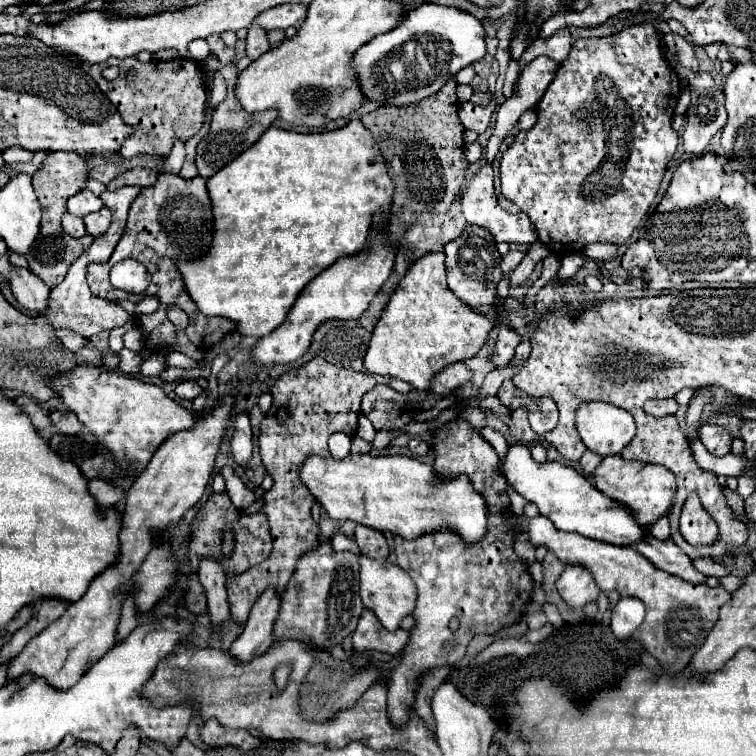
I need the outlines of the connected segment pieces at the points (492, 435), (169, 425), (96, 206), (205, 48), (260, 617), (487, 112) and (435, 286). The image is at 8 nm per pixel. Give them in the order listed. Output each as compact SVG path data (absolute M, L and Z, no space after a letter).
M484 427L484 429L482 429L482 437L496 449L498 457L504 459L504 455L506 455L506 451L504 451L504 449L506 449L506 439L504 439L498 431L494 431L492 427Z
M76 365L72 371L64 371L64 375L54 379L54 391L96 435L96 439L116 455L116 461L130 465L136 473L148 465L150 457L166 437L182 429L190 429L196 423L192 411L170 399L162 387L128 375L118 375L118 371L108 369L106 365Z
M82 189L78 191L74 197L68 199L68 213L72 215L78 215L78 217L84 217L88 213L94 213L94 211L100 211L102 209L102 201L100 197L96 197L92 191L88 189Z
M195 39L189 44L189 50L197 61L207 58L210 54L209 46L205 39Z
M268 587L254 603L244 633L230 647L232 655L238 661L248 663L272 647L278 607L280 607L280 595L276 587Z
M460 103L458 107L458 119L466 129L472 129L476 133L484 133L488 127L494 106L480 107L474 103Z
M426 253L416 259L380 315L372 343L364 355L364 367L372 375L402 379L428 391L430 379L444 367L474 357L492 331L492 319L472 311L446 285L444 253Z

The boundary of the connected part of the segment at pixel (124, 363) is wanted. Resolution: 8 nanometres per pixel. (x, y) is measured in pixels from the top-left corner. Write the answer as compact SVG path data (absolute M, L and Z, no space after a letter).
M123 348L118 355L120 357L120 370L122 370L125 374L139 373L140 366L143 362L139 353Z

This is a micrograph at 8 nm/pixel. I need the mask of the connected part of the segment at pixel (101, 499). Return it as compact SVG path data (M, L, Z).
M92 479L90 481L90 491L92 491L92 495L96 497L96 501L102 509L114 507L118 501L124 499L124 489L122 487L106 483L102 479Z

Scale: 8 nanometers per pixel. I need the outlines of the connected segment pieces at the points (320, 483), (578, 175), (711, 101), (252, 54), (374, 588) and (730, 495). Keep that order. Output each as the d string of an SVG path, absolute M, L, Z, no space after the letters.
M348 455L344 459L334 457L308 457L300 469L298 469L300 481L310 489L310 493L316 497L316 501L326 509L326 513L332 519L350 519L368 527L374 527L378 531L390 531L394 535L400 535L404 539L416 539L426 531L450 527L456 529L458 535L464 539L464 543L478 543L486 533L488 523L488 509L484 507L484 497L474 491L472 483L466 475L460 475L458 479L442 479L436 475L436 471L430 465L420 463L418 459L406 457L406 455L386 455L386 457L374 457L374 455Z
M642 23L638 27L626 27L620 33L616 33L614 37L600 37L600 39L578 39L572 49L570 55L566 57L566 61L560 63L560 69L554 77L554 81L550 83L550 87L546 89L542 101L536 107L538 113L538 123L528 129L528 131L520 131L514 137L514 143L508 147L508 151L502 155L500 159L500 179L502 179L502 193L516 203L530 219L532 225L536 227L538 239L552 251L552 253L562 253L562 255L570 255L580 251L584 245L600 241L600 243L612 243L612 245L624 245L630 235L634 233L634 229L638 227L638 223L642 221L642 217L646 215L646 211L650 209L658 189L660 189L660 181L666 173L666 167L670 163L670 159L676 153L678 147L678 133L672 129L672 117L674 117L674 107L680 95L680 79L676 75L676 71L670 67L670 63L664 59L662 53L662 45L660 45L660 37L658 31L652 23Z
M676 69L676 71L682 71L682 77L688 79L688 89L692 93L692 103L690 103L690 107L686 111L686 127L684 127L684 133L682 133L684 151L700 155L700 153L704 153L706 145L716 135L716 131L726 125L724 93L722 93L722 89L718 87L718 83L714 81L714 77L710 73L688 71L688 69Z
M248 27L248 37L246 37L246 53L250 59L258 59L270 49L266 31L262 27Z
M338 533L331 539L332 547L335 551L352 551L358 555L360 565L360 597L366 609L370 609L388 631L396 631L400 627L400 621L404 615L410 615L414 605L416 605L416 585L410 579L410 575L400 569L396 563L390 561L376 561L364 557L354 540Z
M724 489L724 493L726 493L726 499L728 504L734 511L735 515L738 519L742 520L744 511L744 499L738 495L738 493L734 493L734 491L730 491L730 489Z

